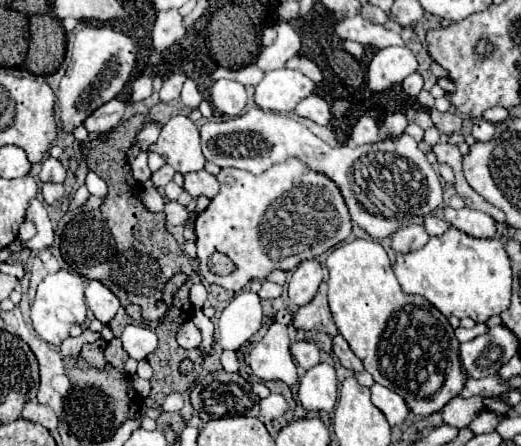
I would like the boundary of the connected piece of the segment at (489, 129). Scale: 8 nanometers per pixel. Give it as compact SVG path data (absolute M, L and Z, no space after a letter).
M475 118L473 132L471 132L475 140L491 140L493 134L495 134L495 126L491 122L487 122L485 118Z

